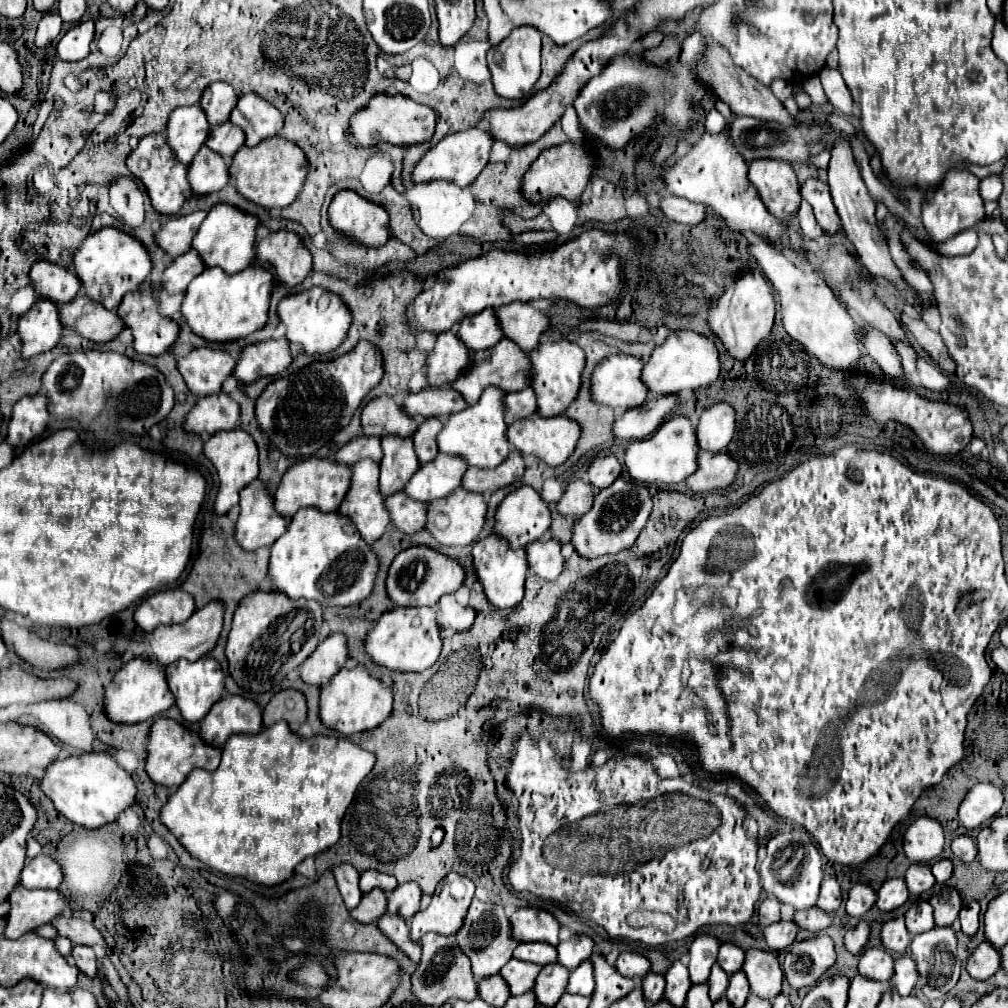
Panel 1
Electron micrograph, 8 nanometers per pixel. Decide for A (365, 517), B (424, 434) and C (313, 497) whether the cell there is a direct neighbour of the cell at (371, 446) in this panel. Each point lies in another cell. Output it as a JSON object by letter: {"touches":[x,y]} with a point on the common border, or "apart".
{"A":{"touches":[365,458]},"B":"apart","C":{"touches":[341,462]}}

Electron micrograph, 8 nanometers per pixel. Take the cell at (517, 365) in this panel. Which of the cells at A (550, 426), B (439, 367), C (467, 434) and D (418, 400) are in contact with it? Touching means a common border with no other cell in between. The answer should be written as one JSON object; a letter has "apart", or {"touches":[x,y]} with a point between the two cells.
{"A":"apart","B":{"touches":[464,371]},"C":{"touches":[484,390]},"D":{"touches":[460,394]}}

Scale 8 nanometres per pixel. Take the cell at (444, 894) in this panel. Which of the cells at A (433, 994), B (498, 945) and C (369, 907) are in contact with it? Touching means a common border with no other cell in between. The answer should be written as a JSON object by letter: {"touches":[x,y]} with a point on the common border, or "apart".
{"A":{"touches":[435,932]},"B":{"touches":[464,920]},"C":"apart"}

